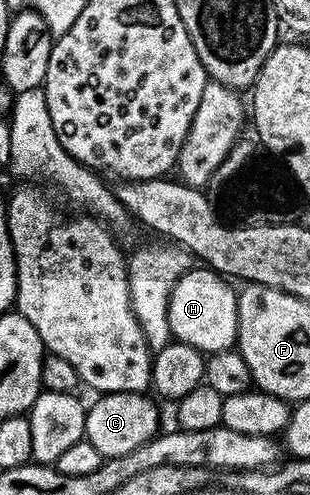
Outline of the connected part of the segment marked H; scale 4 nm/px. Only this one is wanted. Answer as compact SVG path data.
M194 266L174 284L167 306L169 334L174 341L197 348L202 354L230 351L237 343L237 292L228 279L208 266Z

